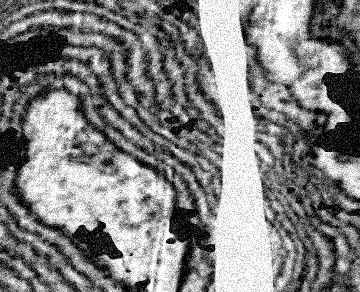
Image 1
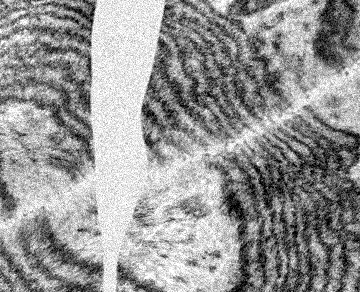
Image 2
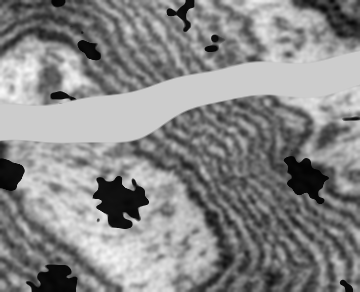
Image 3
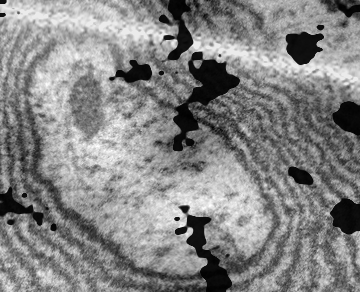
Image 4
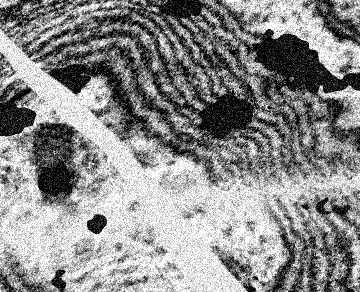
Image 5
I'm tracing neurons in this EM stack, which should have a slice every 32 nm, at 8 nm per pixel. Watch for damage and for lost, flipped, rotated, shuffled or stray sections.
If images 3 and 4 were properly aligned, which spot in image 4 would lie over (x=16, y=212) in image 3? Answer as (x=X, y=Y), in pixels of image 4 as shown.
(x=56, y=199)

